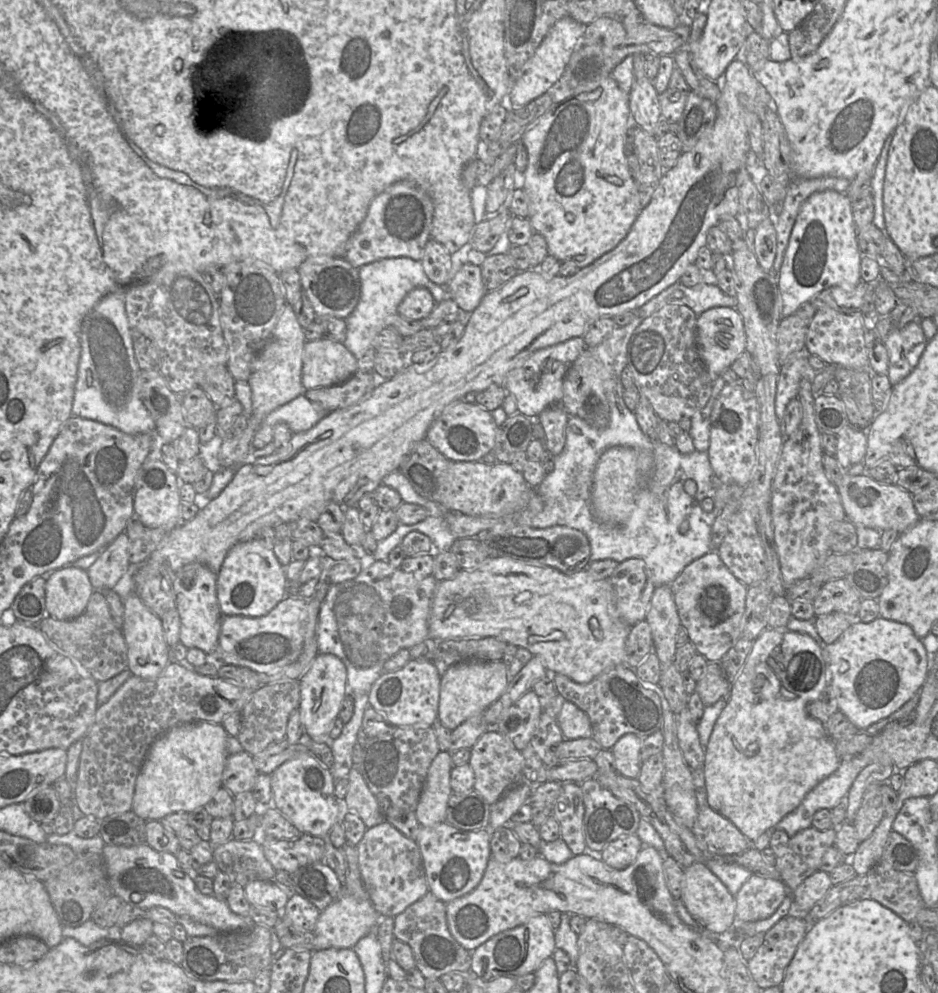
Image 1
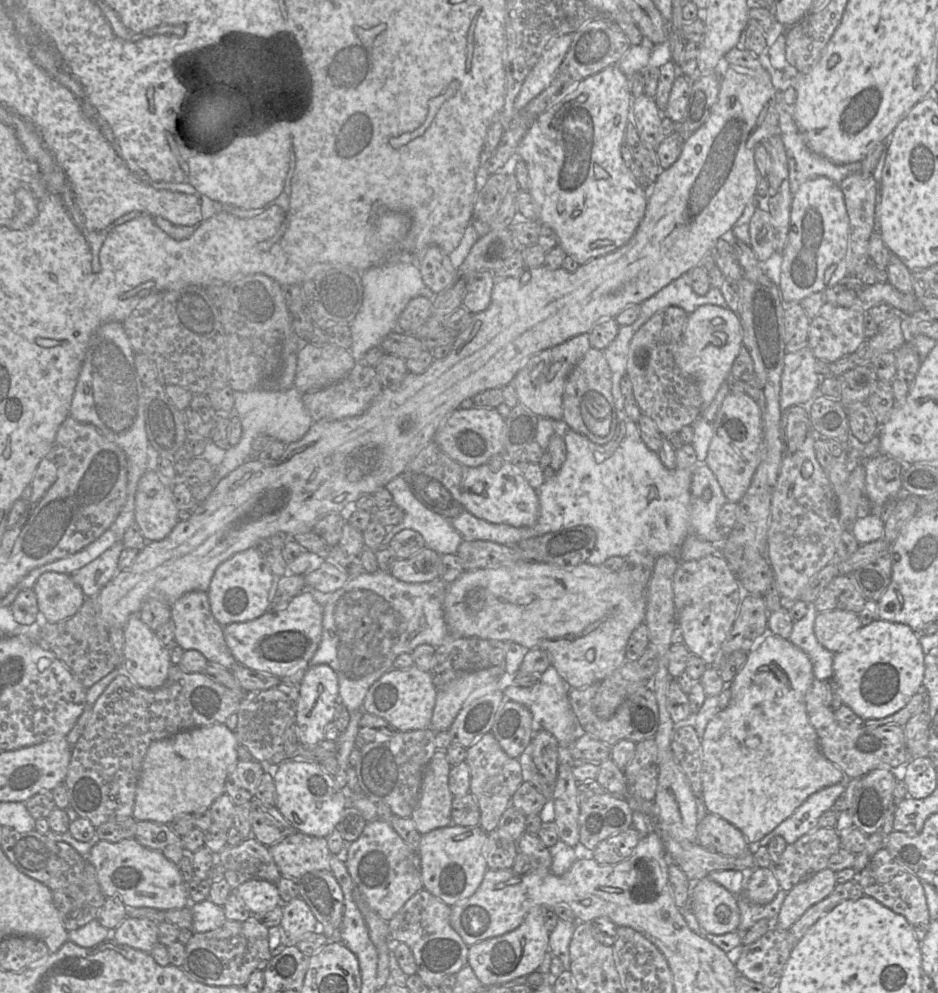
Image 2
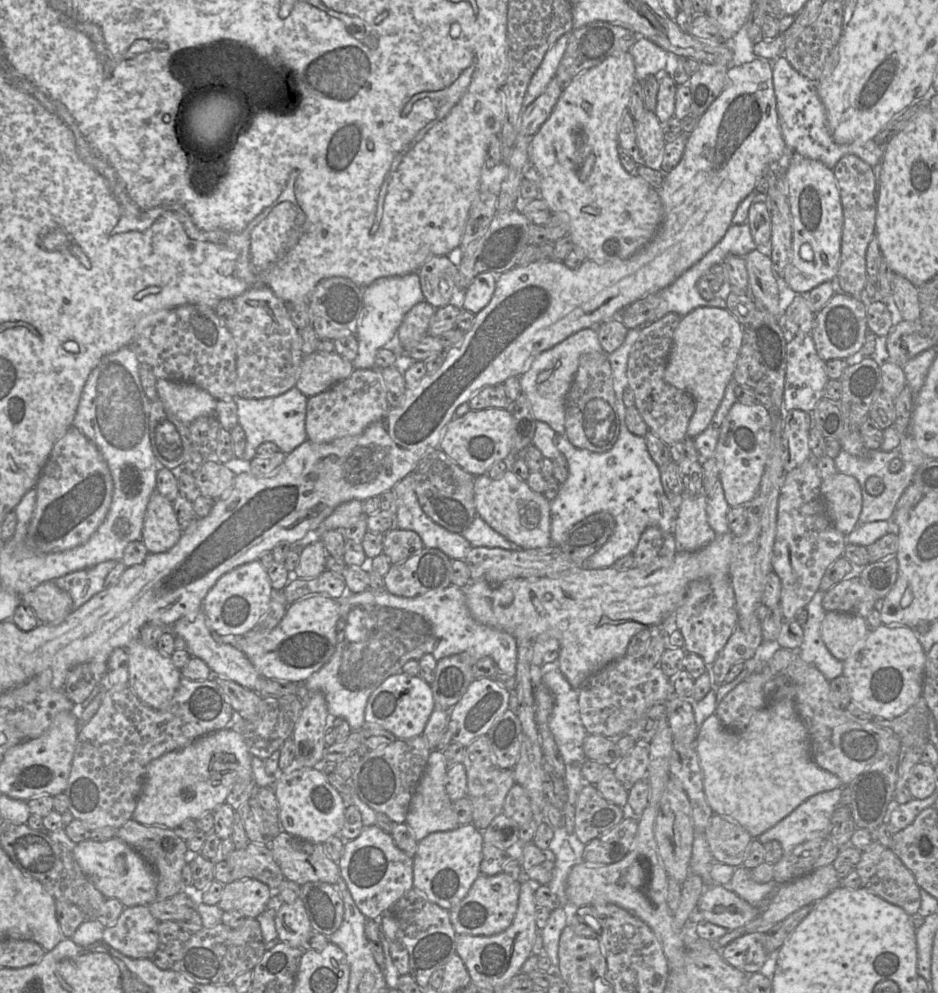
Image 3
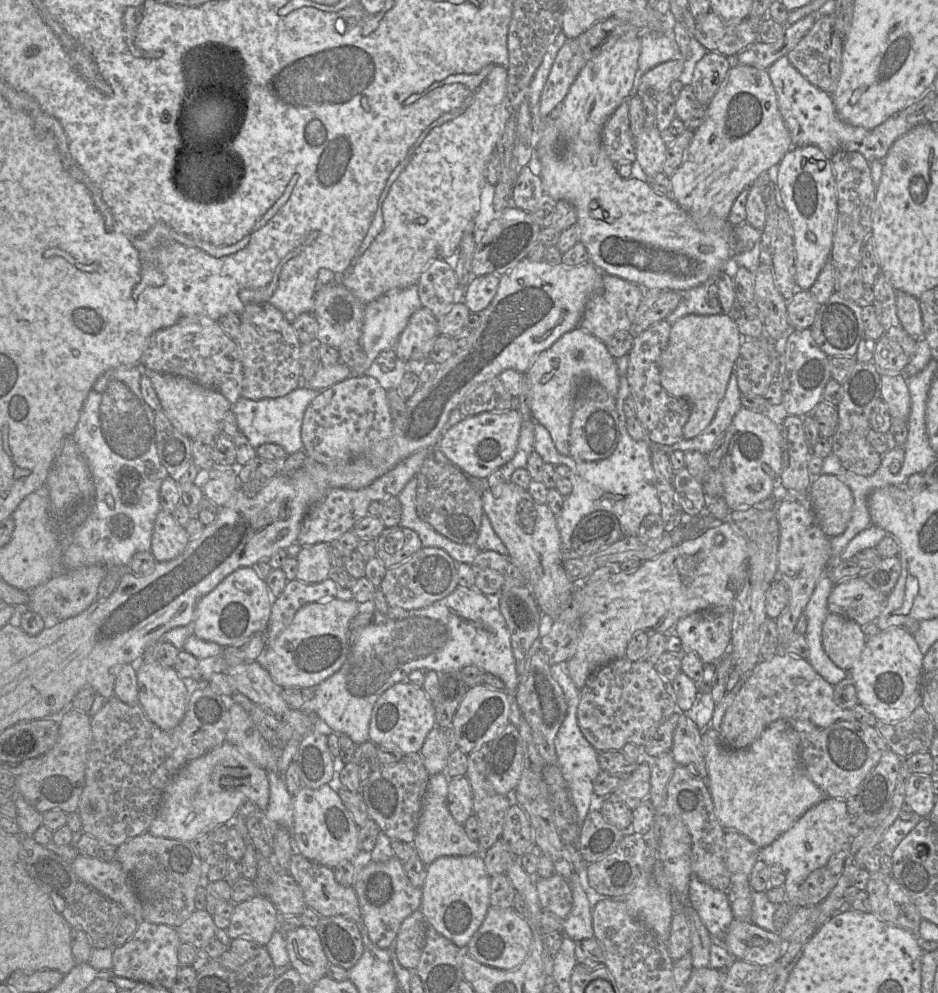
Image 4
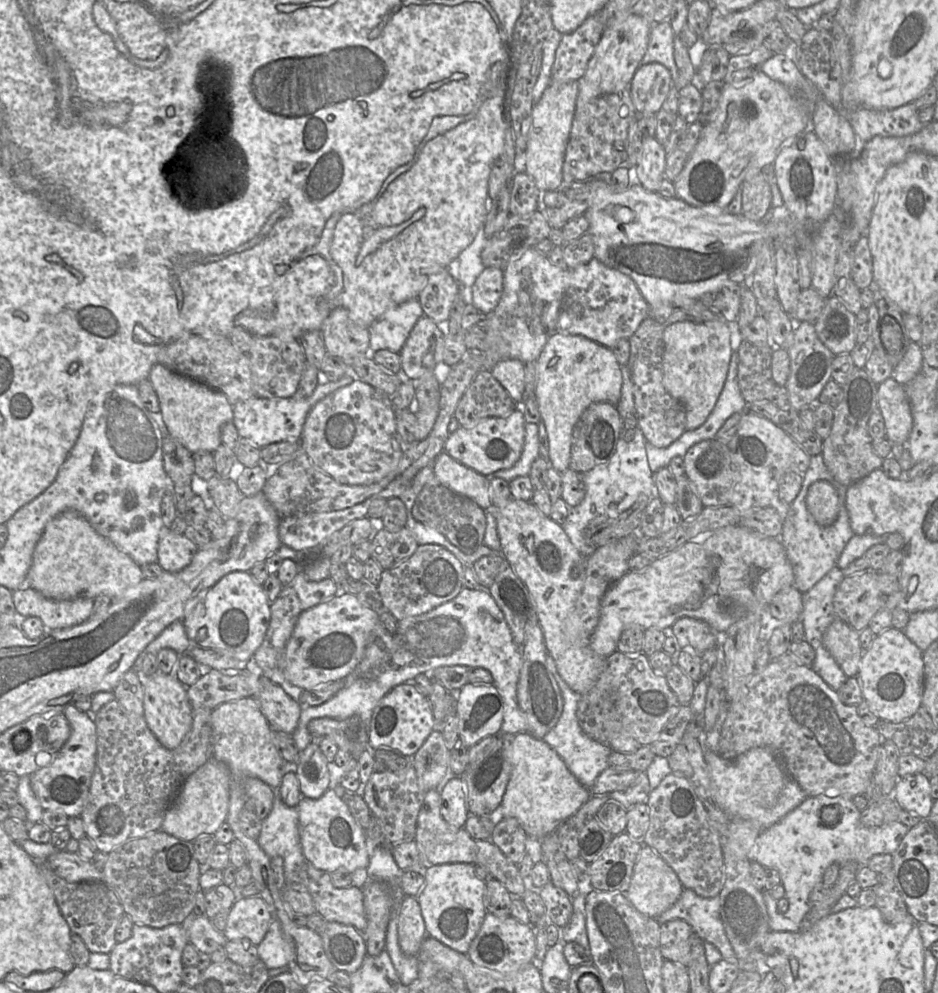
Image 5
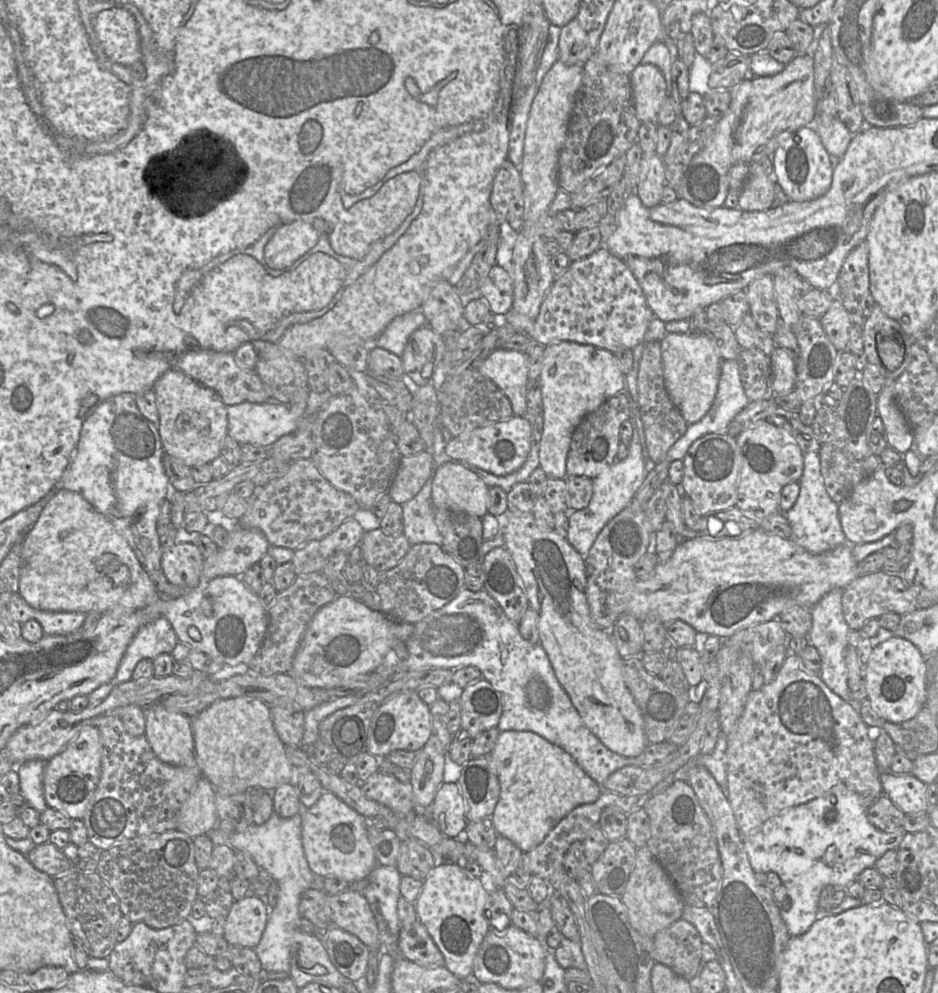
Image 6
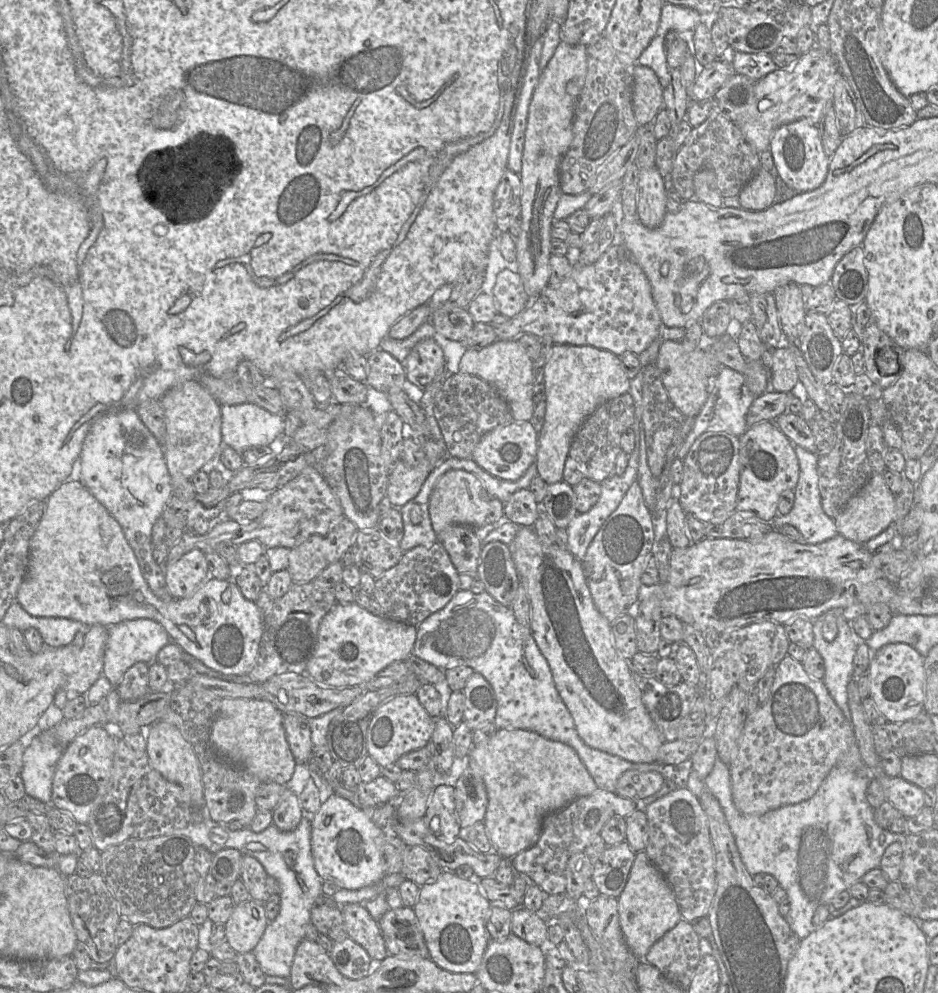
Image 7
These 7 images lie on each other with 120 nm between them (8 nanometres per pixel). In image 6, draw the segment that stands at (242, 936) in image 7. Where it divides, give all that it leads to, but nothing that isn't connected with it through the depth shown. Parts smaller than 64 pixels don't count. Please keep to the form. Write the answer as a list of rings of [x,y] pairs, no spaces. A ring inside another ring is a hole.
[[[266,895],[245,896],[234,901],[226,917],[224,939],[229,946],[255,948],[261,940],[270,912]]]

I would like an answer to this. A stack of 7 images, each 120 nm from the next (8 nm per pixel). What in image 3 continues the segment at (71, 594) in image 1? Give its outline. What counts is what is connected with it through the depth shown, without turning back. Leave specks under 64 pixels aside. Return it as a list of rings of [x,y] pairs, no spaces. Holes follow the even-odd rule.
[[[53,581],[43,582],[25,593],[21,603],[33,610],[42,625],[57,625],[75,609],[69,593],[60,589]]]

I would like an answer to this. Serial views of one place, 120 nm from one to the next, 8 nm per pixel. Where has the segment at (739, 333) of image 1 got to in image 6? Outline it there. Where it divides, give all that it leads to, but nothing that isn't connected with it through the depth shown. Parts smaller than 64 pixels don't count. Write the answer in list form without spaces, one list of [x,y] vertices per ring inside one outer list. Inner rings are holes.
[[[702,332],[667,333],[660,343],[666,391],[685,421],[694,424],[707,414],[713,404],[723,359]]]

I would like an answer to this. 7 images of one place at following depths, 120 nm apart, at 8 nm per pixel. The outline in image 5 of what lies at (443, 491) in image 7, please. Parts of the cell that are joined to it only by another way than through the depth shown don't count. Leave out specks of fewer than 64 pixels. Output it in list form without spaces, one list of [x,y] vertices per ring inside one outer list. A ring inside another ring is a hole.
[[[442,451],[433,461],[434,475],[452,491],[474,501],[482,509],[491,506],[490,480]]]

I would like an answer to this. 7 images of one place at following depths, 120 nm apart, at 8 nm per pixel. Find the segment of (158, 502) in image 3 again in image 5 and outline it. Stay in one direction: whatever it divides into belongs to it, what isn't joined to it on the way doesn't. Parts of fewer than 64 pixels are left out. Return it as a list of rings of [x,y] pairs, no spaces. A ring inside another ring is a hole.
[[[163,526],[158,542],[158,560],[164,571],[178,572],[187,567],[198,546],[186,534],[177,534]]]

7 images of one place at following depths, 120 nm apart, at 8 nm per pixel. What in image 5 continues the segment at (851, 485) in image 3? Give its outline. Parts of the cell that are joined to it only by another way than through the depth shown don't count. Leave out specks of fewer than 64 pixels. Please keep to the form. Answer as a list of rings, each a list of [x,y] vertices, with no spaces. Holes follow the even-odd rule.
[[[826,480],[817,481],[810,486],[806,504],[820,526],[830,526],[838,518],[840,506],[837,491]]]

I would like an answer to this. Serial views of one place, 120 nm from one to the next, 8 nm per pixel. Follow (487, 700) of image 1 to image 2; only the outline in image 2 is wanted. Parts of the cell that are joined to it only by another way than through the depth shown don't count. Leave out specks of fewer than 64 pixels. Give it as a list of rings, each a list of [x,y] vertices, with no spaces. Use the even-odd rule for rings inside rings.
[[[488,667],[462,674],[446,690],[437,691],[429,728],[434,732],[447,731],[469,695],[475,689],[490,683],[503,683],[500,668]]]

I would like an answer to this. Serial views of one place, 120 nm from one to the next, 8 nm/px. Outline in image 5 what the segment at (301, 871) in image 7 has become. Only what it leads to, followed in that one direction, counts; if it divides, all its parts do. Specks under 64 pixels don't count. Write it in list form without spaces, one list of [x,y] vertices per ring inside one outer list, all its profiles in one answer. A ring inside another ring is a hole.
[[[278,788],[274,789],[272,809],[262,820],[257,843],[269,858],[283,858],[285,883],[298,882],[296,868],[305,861],[298,832],[298,811],[282,801]],[[272,919],[263,941],[257,946],[260,960],[268,969],[287,967],[287,944],[279,922]]]

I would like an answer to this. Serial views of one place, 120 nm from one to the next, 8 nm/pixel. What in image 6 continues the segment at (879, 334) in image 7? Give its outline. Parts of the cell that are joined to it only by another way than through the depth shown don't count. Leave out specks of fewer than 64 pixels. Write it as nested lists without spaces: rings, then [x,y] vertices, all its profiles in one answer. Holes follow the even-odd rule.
[[[875,304],[871,314],[865,319],[863,325],[863,350],[866,354],[867,361],[878,367],[879,371],[885,378],[898,378],[910,364],[909,347],[905,349],[904,360],[902,364],[894,371],[886,369],[879,357],[876,346],[876,335],[884,330],[894,330],[896,333],[905,333],[896,320],[886,315],[881,307]]]

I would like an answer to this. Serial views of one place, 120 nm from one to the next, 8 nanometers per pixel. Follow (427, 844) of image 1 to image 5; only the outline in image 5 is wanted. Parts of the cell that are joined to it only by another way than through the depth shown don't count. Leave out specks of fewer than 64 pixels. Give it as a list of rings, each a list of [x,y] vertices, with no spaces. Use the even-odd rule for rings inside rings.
[[[473,864],[428,865],[424,886],[417,895],[427,936],[459,953],[467,954],[487,913],[485,885],[486,882],[476,876]]]

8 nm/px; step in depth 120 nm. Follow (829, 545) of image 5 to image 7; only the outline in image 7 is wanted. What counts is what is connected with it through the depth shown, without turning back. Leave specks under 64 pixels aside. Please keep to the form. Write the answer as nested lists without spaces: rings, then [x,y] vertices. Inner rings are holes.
[[[797,445],[794,449],[799,461],[799,479],[794,489],[794,504],[788,514],[783,516],[776,515],[771,522],[772,527],[775,529],[786,524],[792,525],[801,533],[806,544],[819,544],[836,536],[838,531],[836,529],[835,520],[827,516],[822,509],[818,486],[818,454],[809,452]]]

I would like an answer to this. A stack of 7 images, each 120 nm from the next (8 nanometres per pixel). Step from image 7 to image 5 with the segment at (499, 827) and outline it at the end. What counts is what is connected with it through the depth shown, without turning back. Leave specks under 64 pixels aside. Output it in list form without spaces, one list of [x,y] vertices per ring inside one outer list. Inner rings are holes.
[[[518,733],[511,737],[511,774],[498,814],[503,818],[515,818],[528,839],[542,840],[573,816],[591,797],[591,791],[579,782],[563,759],[543,739],[530,733]]]

